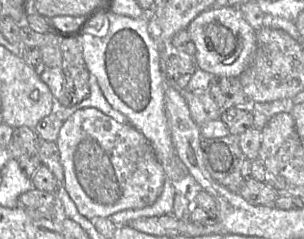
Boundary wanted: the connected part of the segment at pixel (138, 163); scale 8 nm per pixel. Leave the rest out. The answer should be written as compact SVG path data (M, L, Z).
M96 108L77 110L61 126L56 141L63 167L63 187L78 212L91 220L154 204L163 191L165 171L146 137Z

